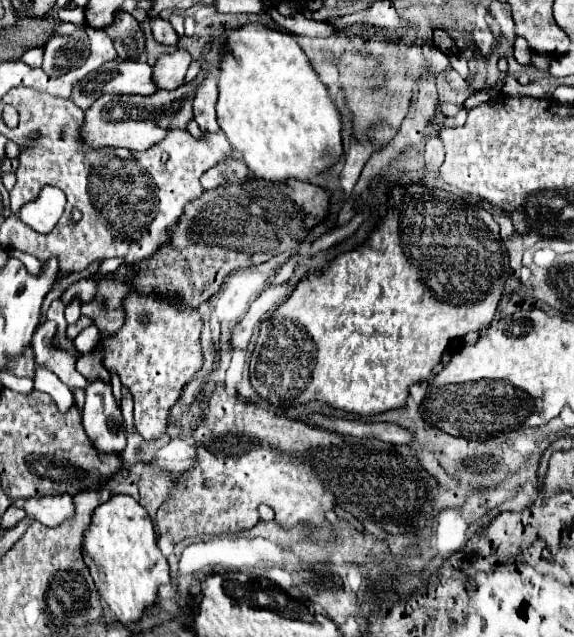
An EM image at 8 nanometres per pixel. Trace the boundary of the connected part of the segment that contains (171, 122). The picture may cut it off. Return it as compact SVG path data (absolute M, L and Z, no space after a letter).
M201 73L189 85L181 85L175 91L157 91L149 97L103 95L85 111L79 137L83 137L83 141L87 141L91 149L125 147L131 151L145 151L151 145L159 143L169 131L187 127L187 123L193 119L193 93L195 93L195 83L199 79Z

